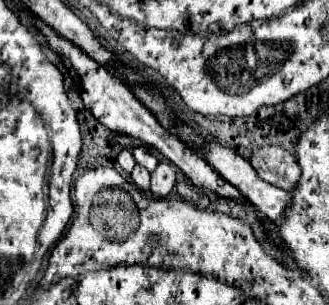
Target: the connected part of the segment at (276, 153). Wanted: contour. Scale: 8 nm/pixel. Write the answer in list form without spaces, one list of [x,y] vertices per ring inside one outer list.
[[[264,146],[264,148],[256,150],[250,158],[250,164],[254,166],[254,170],[258,172],[258,176],[264,182],[270,182],[288,192],[296,188],[296,184],[302,176],[296,156],[292,156],[290,152],[286,152],[280,146]]]

